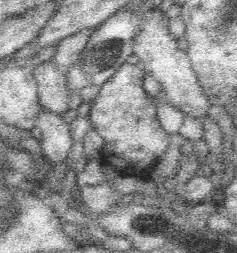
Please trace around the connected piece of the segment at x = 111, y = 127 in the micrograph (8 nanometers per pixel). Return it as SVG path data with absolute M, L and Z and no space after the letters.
M123 63L90 101L91 113L88 117L104 142L101 158L110 163L121 176L132 175L143 186L150 187L155 183L153 167L168 149L170 135L157 120L155 99L143 87L143 79L147 74L138 64Z

